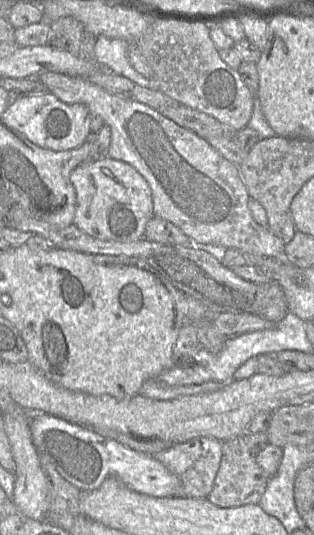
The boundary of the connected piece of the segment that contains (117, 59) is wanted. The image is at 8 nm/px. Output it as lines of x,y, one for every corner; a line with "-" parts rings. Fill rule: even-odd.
97,36
95,43
95,56
103,68
109,68
111,72
130,79
137,85
158,89
154,81
142,76
130,64
128,60
128,43
122,39

